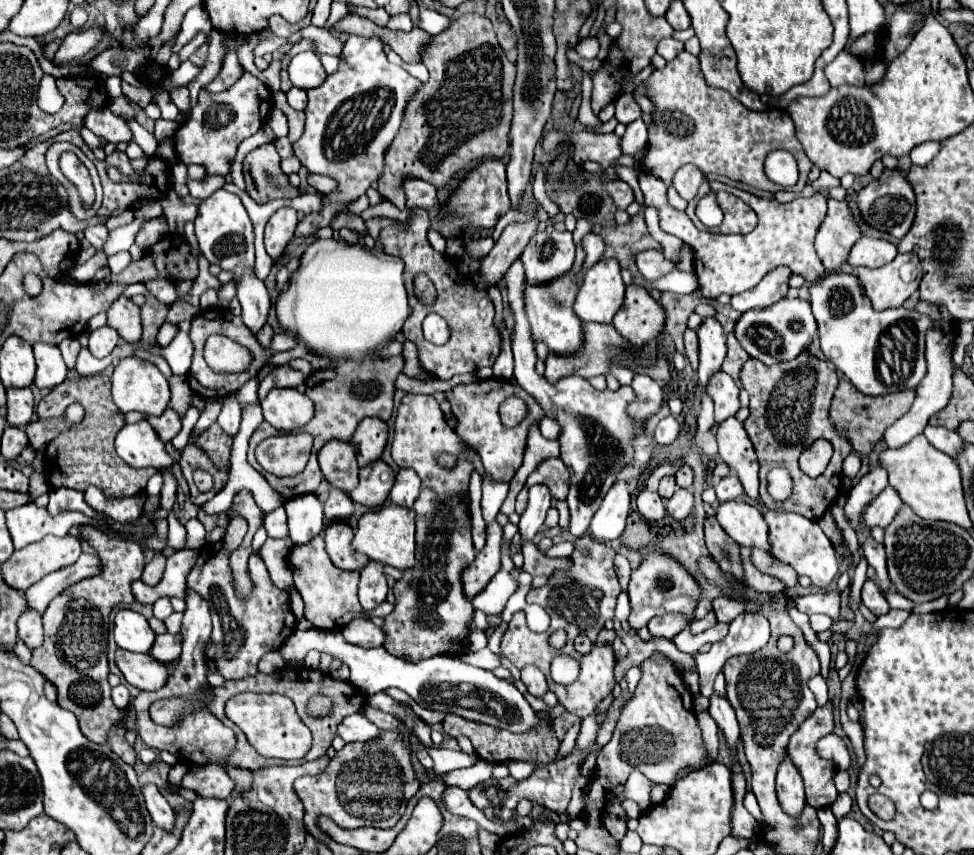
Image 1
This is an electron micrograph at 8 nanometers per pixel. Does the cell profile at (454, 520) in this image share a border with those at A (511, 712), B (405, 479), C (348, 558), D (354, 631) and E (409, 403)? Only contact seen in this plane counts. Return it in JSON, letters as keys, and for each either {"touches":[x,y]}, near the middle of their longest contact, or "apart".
{"A":{"touches":[418,660]},"B":{"touches":[416,498]},"C":"apart","D":{"touches":[382,635]},"E":{"touches":[441,495]}}

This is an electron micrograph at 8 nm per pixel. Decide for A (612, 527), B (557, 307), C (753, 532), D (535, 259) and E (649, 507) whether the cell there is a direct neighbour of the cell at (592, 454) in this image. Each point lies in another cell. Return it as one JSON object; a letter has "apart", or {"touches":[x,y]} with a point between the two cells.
{"A":{"touches":[599,505]},"B":{"touches":[526,314]},"C":"apart","D":{"touches":[524,269]},"E":"apart"}

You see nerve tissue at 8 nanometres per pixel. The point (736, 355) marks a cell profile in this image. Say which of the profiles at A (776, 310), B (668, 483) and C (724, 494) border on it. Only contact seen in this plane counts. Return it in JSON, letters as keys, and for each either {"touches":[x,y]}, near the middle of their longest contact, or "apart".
{"A":{"touches":[741,345]},"B":"apart","C":"apart"}

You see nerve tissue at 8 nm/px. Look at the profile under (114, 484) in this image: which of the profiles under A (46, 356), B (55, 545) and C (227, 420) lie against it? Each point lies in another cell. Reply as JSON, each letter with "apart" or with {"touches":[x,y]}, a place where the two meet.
{"A":{"touches":[57,384]},"B":"apart","C":"apart"}

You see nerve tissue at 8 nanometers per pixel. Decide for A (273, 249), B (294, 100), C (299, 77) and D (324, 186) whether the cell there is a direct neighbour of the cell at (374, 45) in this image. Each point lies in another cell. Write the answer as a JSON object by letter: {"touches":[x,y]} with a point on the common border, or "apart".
{"A":{"touches":[295,229]},"B":{"touches":[307,101]},"C":{"touches":[319,85]},"D":{"touches":[328,177]}}

